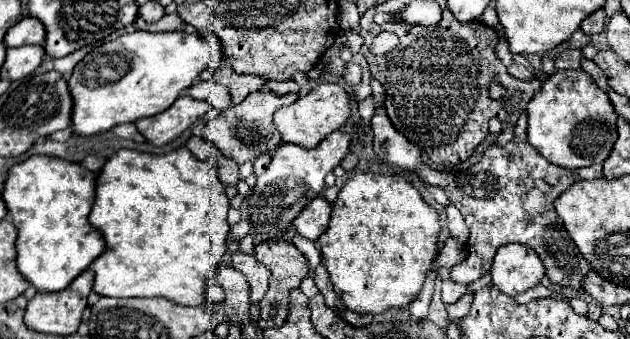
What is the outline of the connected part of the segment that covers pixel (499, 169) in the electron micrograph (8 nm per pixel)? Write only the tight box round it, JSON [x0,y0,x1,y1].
[371,80,603,290]

